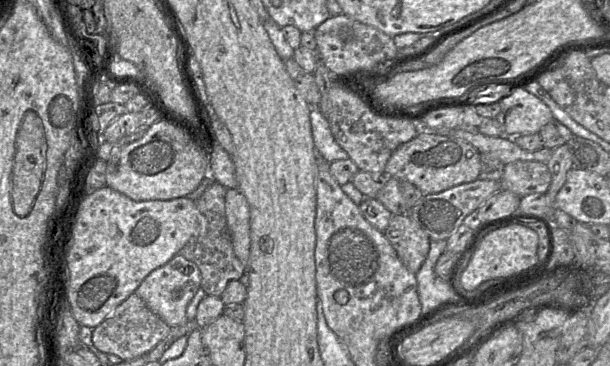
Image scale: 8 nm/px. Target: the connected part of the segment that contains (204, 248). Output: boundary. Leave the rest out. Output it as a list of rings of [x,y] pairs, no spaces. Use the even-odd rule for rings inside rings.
[[[218,182],[212,183],[201,197],[196,200],[200,214],[200,228],[189,242],[179,251],[179,255],[194,262],[201,273],[201,288],[207,295],[220,297],[228,282],[239,280],[246,271],[236,257],[227,227],[225,212],[225,195],[227,189]]]

